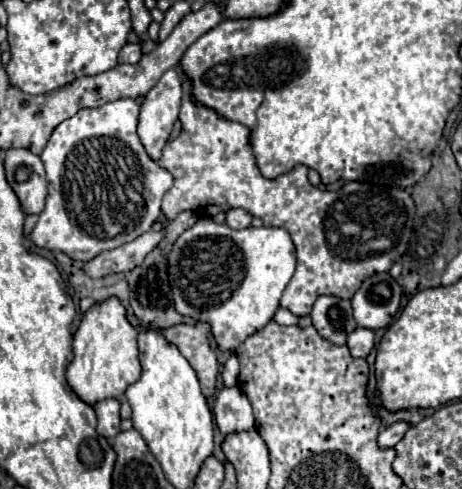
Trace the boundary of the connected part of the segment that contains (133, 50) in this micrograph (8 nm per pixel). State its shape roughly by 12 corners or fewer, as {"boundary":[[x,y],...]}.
{"boundary":[[126,44],[120,50],[120,64],[138,64],[140,44]]}

